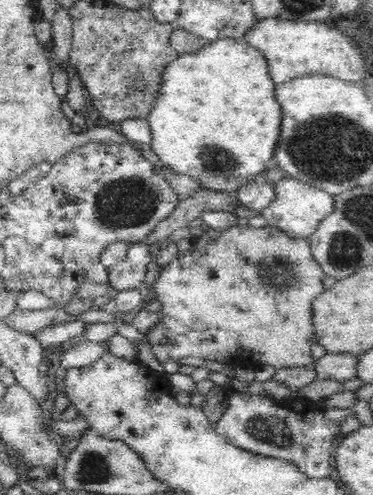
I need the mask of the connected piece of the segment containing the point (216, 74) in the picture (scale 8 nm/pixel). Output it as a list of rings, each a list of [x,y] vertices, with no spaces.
[[[221,39],[198,53],[179,57],[167,69],[163,85],[165,99],[148,120],[155,138],[153,151],[173,171],[190,175],[203,188],[239,191],[250,181],[262,178],[277,155],[286,117],[284,107],[277,99],[277,85],[271,77],[267,57],[247,42]]]

